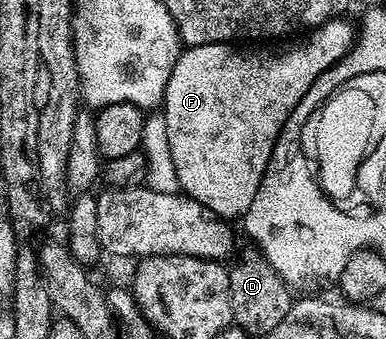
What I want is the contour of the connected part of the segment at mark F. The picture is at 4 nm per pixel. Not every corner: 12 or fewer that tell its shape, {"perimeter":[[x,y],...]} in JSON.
{"perimeter":[[289,48],[181,51],[162,111],[183,195],[244,217],[276,139],[352,51]]}

